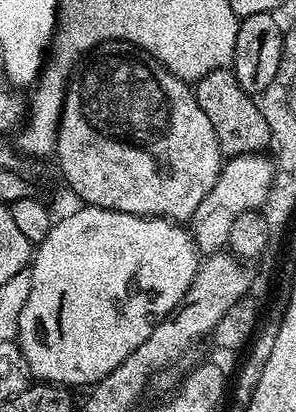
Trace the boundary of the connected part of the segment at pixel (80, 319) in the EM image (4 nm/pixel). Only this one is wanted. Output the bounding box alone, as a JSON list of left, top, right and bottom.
[16,206,201,386]

